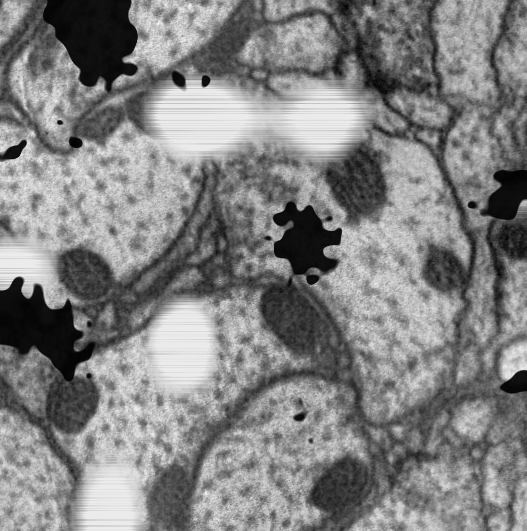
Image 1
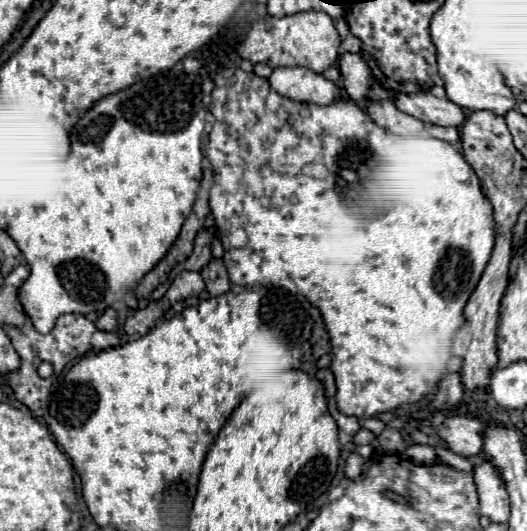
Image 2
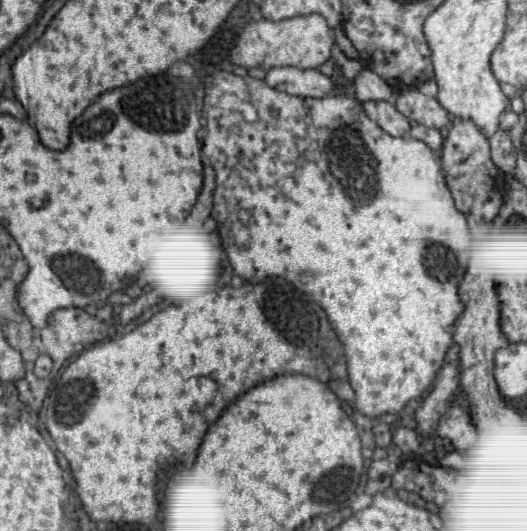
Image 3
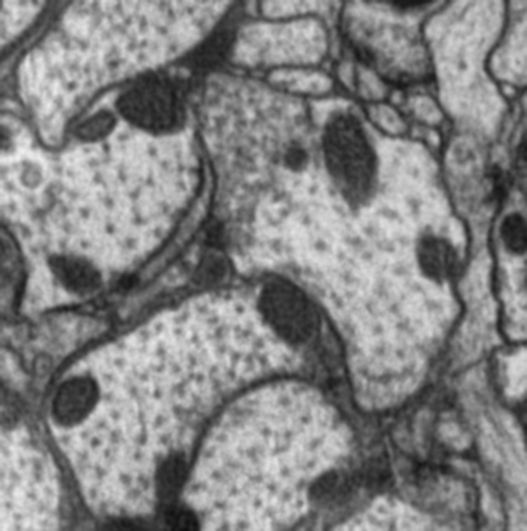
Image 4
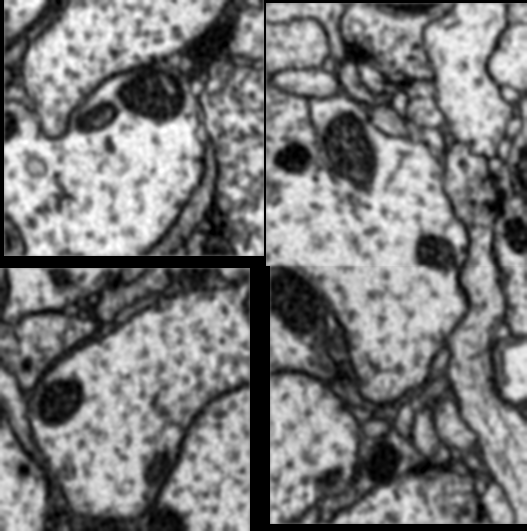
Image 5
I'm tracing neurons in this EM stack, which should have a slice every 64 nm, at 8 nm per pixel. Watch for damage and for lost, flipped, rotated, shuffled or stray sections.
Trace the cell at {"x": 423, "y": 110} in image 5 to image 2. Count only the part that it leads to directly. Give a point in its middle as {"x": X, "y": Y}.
{"x": 426, "y": 108}

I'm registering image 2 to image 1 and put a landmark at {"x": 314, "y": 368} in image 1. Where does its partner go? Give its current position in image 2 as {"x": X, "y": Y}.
{"x": 300, "y": 364}

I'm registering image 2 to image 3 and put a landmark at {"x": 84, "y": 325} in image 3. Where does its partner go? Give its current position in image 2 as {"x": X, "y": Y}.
{"x": 84, "y": 330}

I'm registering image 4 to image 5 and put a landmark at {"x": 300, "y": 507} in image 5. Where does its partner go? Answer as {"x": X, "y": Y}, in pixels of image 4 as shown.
{"x": 294, "y": 515}

